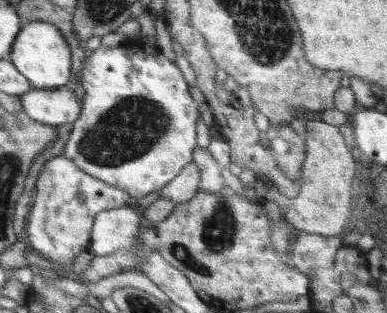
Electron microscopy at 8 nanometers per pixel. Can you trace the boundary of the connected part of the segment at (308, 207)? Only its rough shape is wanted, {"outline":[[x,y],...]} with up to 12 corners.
{"outline":[[305,121],[301,188],[283,196],[256,177],[295,230],[340,236],[362,192],[336,126]]}

